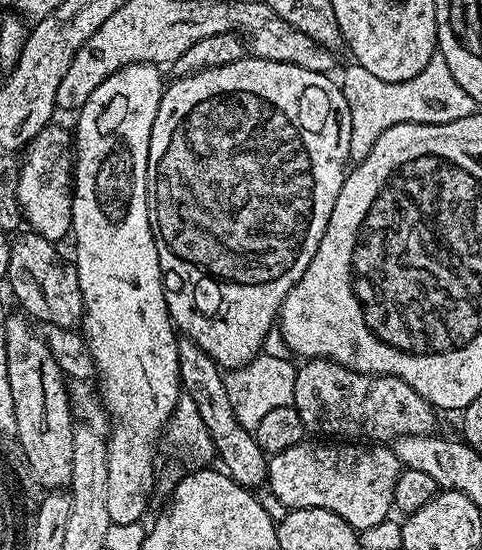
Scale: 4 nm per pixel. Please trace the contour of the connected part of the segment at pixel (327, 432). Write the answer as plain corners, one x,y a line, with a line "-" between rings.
307,359
296,368
294,406
301,415
304,430
327,439
350,439
359,443
390,443
405,435
434,434
437,410
424,397
417,395
409,383
396,377
376,377
374,373
358,373
337,365
330,359

